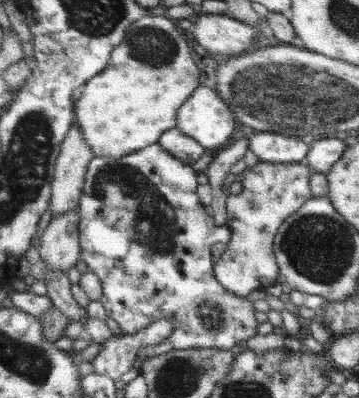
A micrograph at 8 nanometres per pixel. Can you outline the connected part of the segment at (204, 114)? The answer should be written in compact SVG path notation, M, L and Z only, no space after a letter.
M210 82L200 84L198 88L187 98L177 111L176 127L196 140L204 150L214 150L223 146L229 138L238 135L238 128L235 127L236 120L231 109L223 101Z

